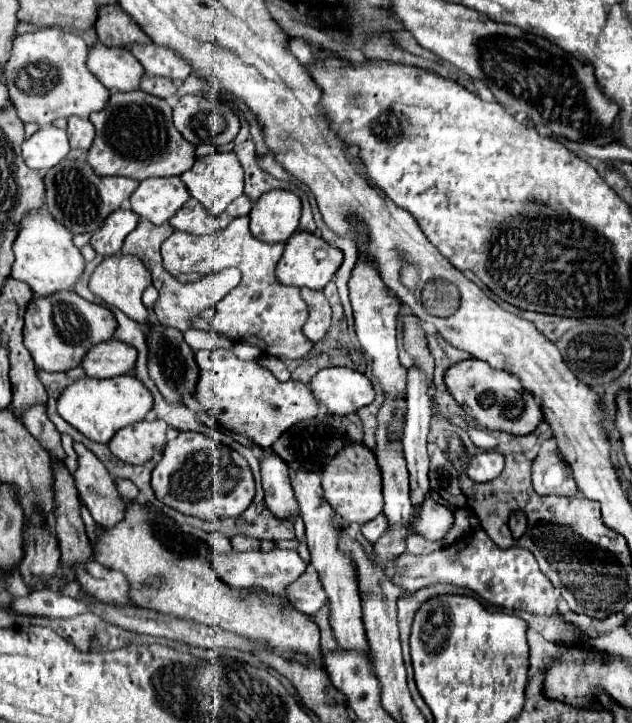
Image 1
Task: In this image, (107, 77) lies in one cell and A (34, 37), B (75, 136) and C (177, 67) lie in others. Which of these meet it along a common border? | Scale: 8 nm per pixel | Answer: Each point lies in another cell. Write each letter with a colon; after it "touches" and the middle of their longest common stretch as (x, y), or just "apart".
A: touches (93, 74)
B: apart
C: touches (137, 60)

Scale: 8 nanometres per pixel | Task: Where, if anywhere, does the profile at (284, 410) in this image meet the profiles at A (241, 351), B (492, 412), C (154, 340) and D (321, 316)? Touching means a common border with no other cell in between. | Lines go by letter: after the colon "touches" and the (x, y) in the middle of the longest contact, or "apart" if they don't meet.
A: touches (240, 358)
B: apart
C: touches (199, 376)
D: apart

